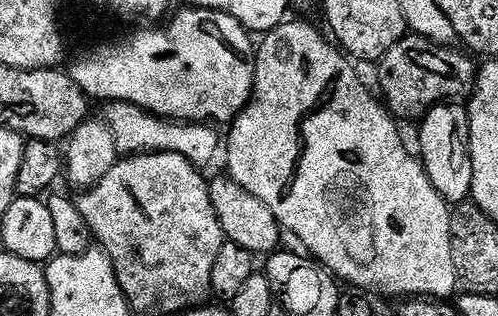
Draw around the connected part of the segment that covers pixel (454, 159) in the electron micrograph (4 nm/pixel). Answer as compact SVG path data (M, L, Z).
M460 102L436 103L425 112L421 123L419 158L431 185L450 205L464 203L473 194L473 170L469 156L469 112Z

